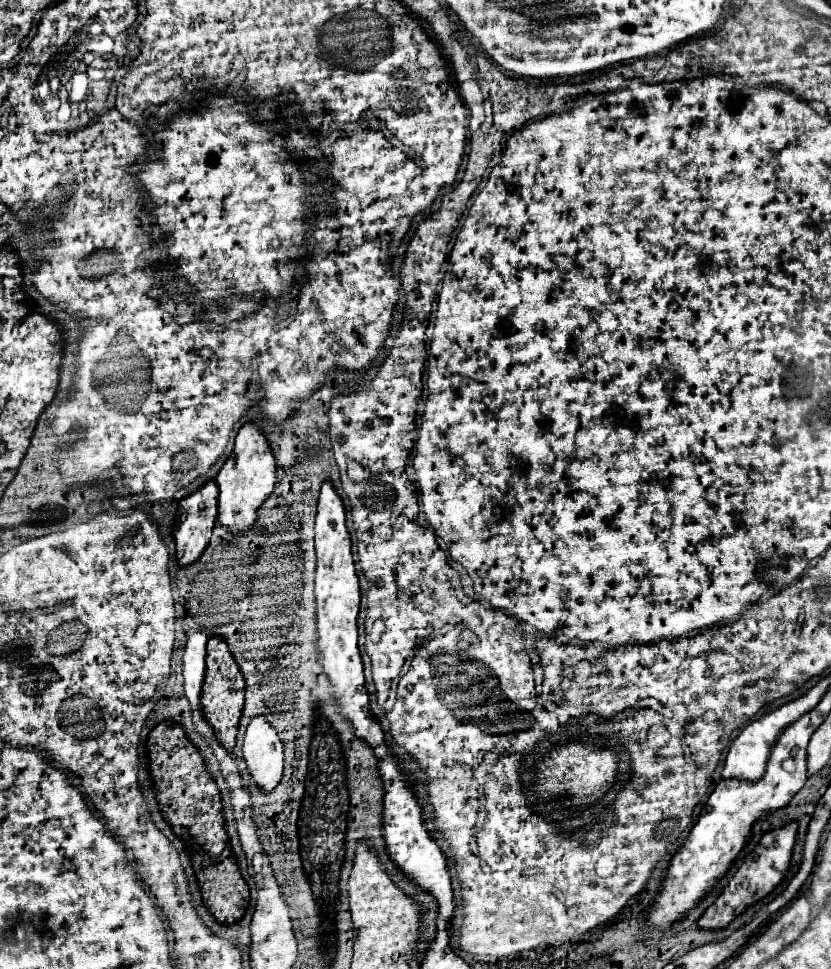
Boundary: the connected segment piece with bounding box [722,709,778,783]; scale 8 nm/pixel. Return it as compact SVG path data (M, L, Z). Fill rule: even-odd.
M778 709L752 721L734 739L726 755L722 777L756 783L766 771L768 751L772 751L776 739L778 739Z

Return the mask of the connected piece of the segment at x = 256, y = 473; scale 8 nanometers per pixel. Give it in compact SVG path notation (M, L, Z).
M246 423L240 427L236 435L234 453L228 457L228 461L222 465L218 477L218 519L216 523L226 527L232 535L248 533L256 525L256 511L266 501L266 497L272 495L276 485L276 463L272 457L272 449L266 441L266 437L258 431L254 423Z

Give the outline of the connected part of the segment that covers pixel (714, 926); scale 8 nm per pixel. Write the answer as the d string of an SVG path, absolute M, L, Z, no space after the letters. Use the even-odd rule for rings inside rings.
M788 823L782 829L774 829L762 837L758 855L746 857L746 861L736 871L736 875L730 879L730 883L720 893L720 897L714 901L714 905L710 905L710 909L706 909L706 913L698 919L700 929L712 929L712 931L726 929L732 919L736 919L740 913L744 913L756 901L764 899L784 879L790 857L792 857L792 847L796 841L796 829L798 829L798 823Z

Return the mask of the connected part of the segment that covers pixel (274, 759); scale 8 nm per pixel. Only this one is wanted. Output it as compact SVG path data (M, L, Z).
M254 717L246 729L242 757L252 775L252 781L270 793L282 779L284 747L274 727L264 717Z

